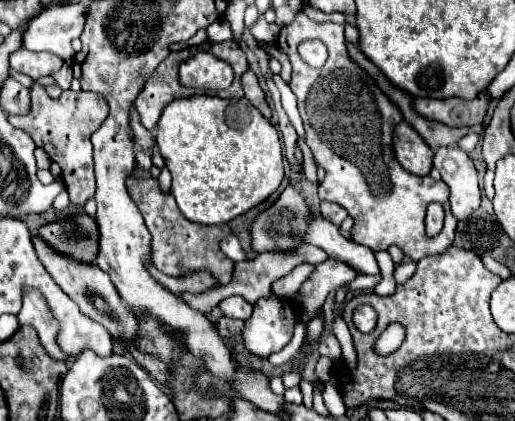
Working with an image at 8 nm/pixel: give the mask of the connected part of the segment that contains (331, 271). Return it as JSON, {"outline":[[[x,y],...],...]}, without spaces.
{"outline":[[[332,258],[316,264],[314,272],[304,280],[304,284],[298,290],[308,318],[312,320],[316,316],[316,312],[322,308],[328,292],[352,282],[356,276],[358,274],[348,264],[344,266],[344,262],[338,262]]]}

